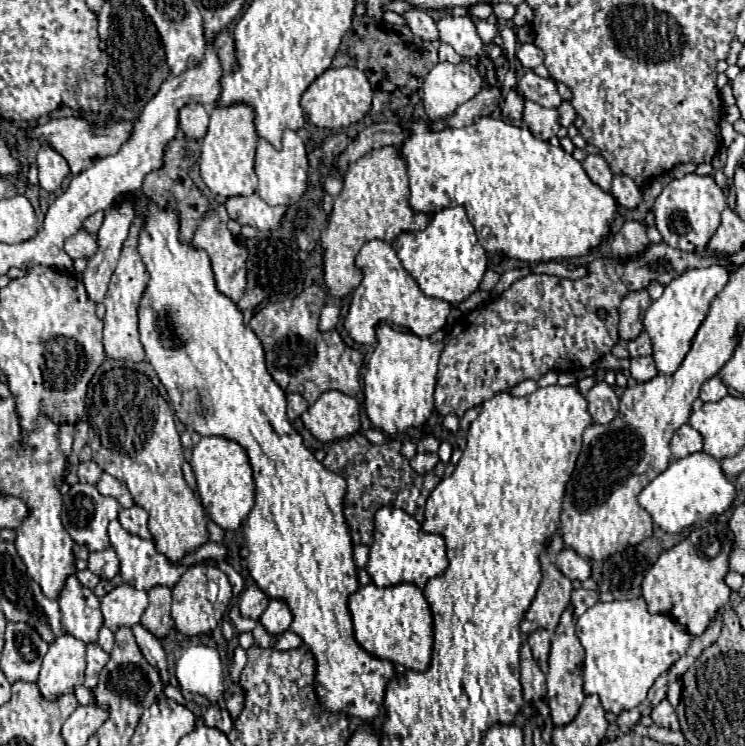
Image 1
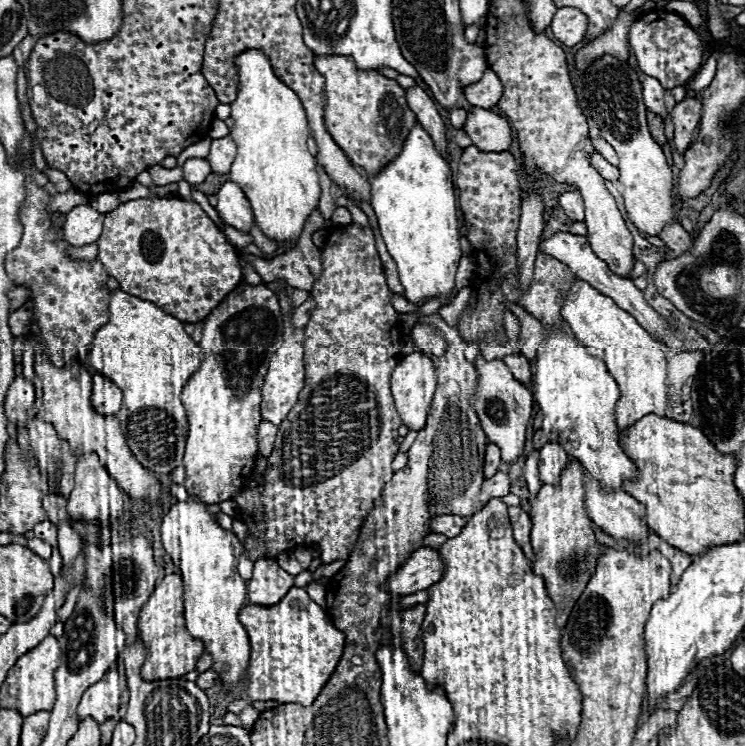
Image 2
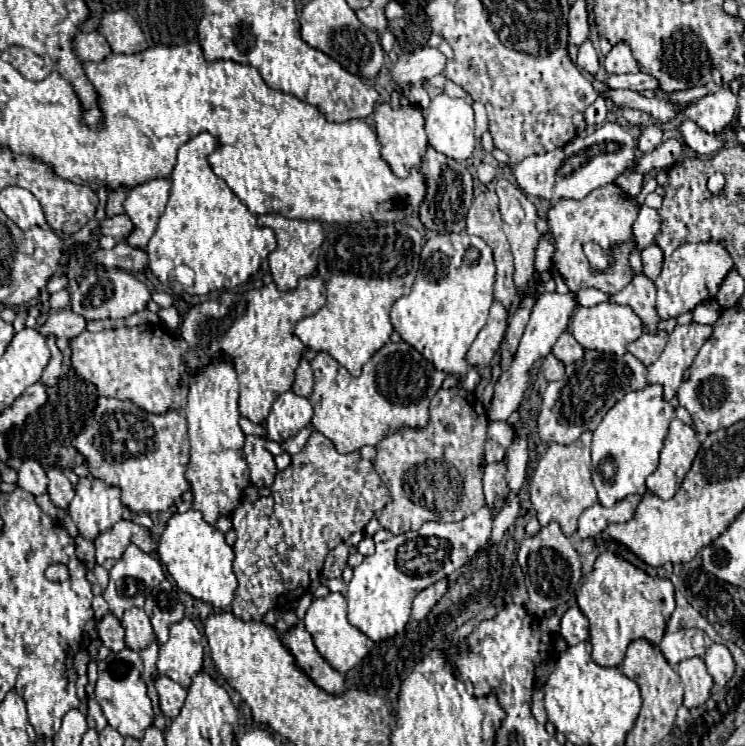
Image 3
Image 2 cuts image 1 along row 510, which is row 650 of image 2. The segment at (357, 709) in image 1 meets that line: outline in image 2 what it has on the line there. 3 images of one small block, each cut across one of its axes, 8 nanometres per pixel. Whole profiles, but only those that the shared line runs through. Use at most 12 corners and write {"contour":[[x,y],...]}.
{"contour":[[292,586],[238,618],[250,636],[248,708],[310,706],[346,636]]}

